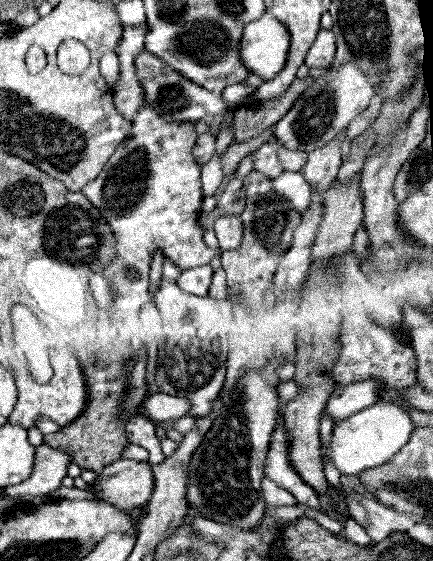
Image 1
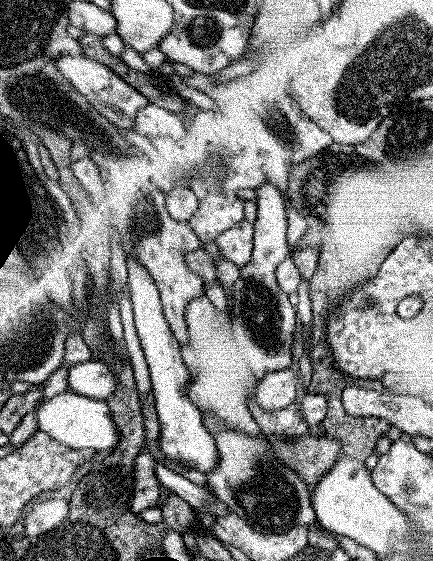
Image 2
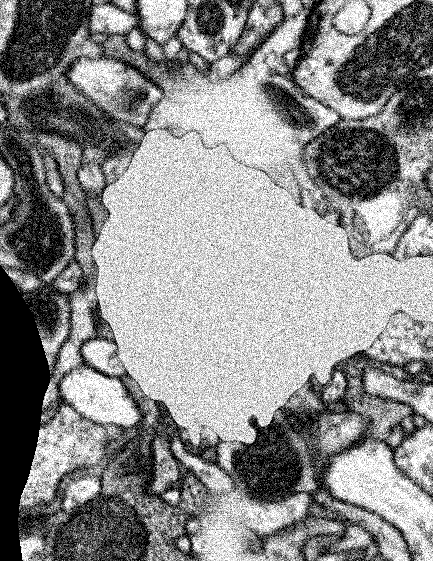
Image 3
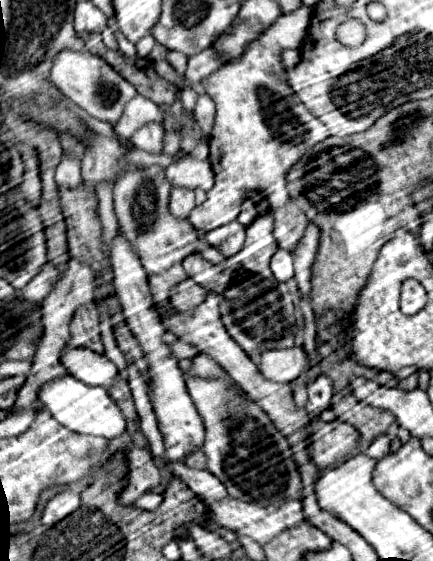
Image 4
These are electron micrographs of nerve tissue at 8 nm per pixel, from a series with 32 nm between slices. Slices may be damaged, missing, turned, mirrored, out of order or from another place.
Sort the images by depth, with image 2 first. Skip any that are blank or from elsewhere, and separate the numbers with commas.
2, 3, 4, 1

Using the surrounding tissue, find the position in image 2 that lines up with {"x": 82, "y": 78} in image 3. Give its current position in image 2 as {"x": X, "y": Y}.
{"x": 66, "y": 69}

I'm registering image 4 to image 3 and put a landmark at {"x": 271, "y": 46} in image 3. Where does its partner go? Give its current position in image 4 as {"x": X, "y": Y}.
{"x": 270, "y": 41}

